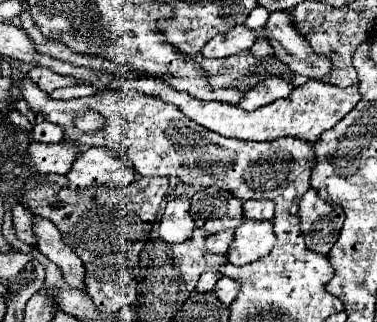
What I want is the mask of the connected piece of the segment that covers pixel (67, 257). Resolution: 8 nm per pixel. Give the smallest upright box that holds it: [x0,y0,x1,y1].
[32,215,84,291]

